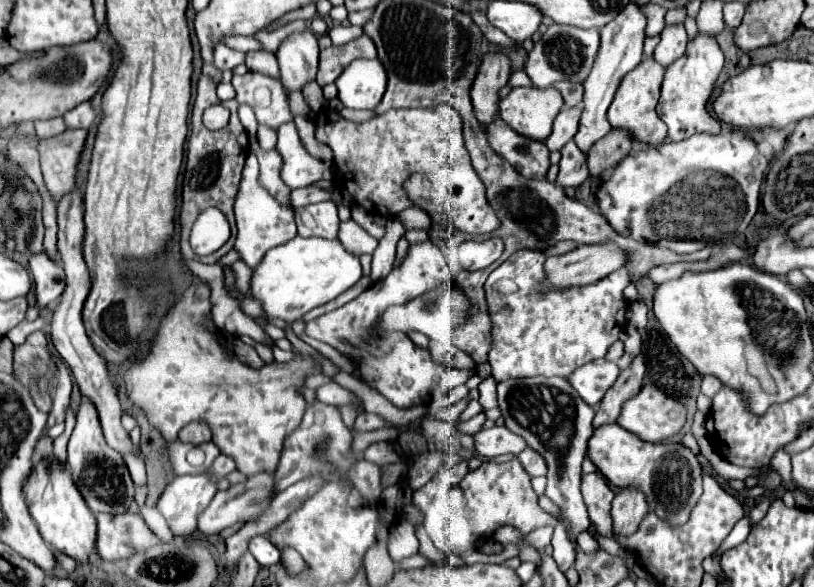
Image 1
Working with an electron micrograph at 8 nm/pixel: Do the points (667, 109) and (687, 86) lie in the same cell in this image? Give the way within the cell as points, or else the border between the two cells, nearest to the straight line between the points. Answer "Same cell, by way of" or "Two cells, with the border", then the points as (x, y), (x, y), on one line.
Same cell, by way of (685, 101)

